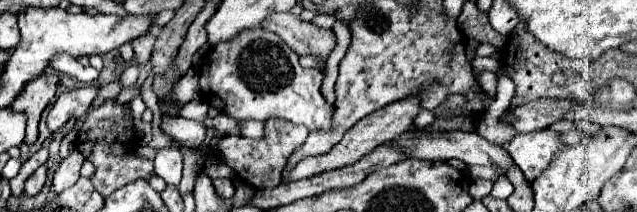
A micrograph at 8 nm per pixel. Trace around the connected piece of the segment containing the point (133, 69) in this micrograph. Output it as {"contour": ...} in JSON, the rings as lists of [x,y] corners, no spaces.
{"contour":[[[129,66],[127,70],[123,70],[123,74],[119,76],[121,88],[129,88],[129,86],[133,86],[133,84],[135,84],[135,80],[137,80],[137,76],[139,76],[137,66]]]}

